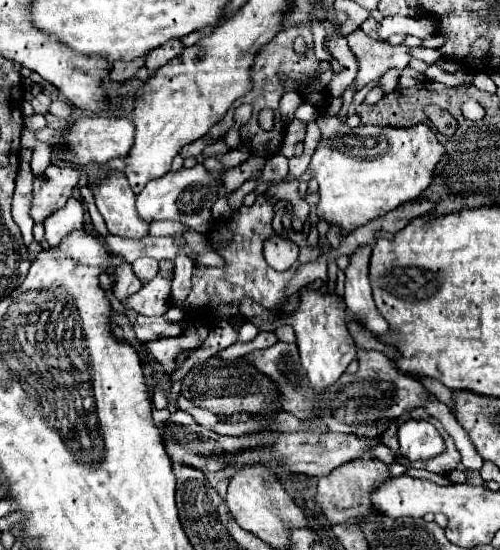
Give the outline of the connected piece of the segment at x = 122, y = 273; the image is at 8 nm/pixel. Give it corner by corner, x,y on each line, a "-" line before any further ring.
122,261
116,271
114,271
114,277
116,277
116,285
114,285
114,295
116,299
122,299
122,297
128,297
130,293
136,293
142,283
138,281
138,277
134,275
132,271
132,265
128,261

